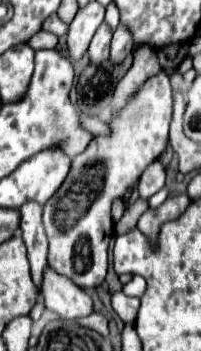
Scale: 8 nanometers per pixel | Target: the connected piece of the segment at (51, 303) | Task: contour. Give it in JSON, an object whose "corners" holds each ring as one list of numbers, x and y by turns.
{"corners":[[45,266,41,280,41,296,45,308,55,312,61,318,83,318,93,312,93,300,81,290,73,280,63,274,57,274,51,266]]}

